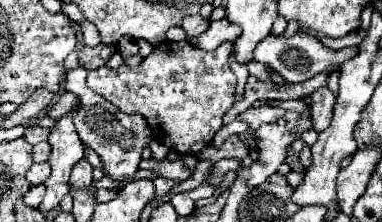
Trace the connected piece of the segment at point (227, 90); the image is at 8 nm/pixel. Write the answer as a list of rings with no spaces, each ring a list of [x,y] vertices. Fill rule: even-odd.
[[[163,42],[137,66],[109,70],[101,66],[87,76],[87,86],[115,104],[125,114],[141,114],[151,126],[153,138],[185,156],[197,156],[207,148],[223,126],[223,114],[235,102],[235,74],[229,68],[233,44],[225,42],[217,50],[201,50],[189,42]]]

